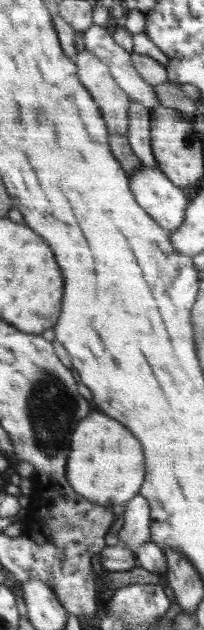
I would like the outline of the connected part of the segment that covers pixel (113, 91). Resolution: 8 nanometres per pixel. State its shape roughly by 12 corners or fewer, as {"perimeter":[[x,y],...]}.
{"perimeter":[[88,49],[77,74],[110,134],[129,130],[130,99]]}

